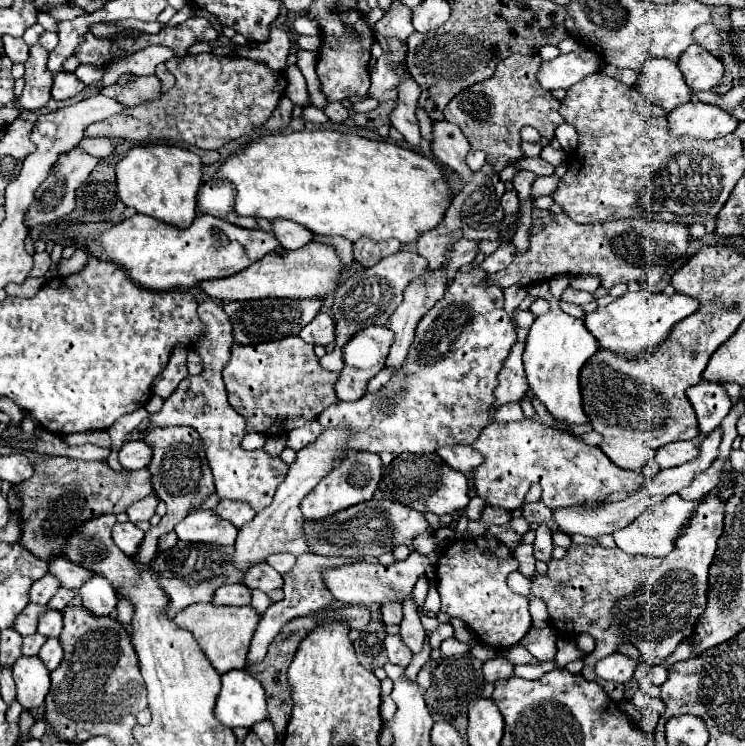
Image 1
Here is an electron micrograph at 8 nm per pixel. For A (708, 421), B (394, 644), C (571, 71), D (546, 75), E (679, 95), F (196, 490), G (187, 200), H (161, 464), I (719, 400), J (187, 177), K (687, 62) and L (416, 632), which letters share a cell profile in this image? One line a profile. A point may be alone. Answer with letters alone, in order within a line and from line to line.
A I
B
C D
E
F H
G J
K
L

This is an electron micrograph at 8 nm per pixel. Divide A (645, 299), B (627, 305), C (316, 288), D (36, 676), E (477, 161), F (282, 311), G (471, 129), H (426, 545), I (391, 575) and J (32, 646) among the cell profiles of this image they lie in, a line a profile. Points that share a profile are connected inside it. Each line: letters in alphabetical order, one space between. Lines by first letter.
A B
C
D
E
F
G
H
I
J

